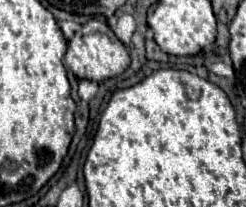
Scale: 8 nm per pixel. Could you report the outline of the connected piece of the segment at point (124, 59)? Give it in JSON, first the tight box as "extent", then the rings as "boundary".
{"extent":[64,20,130,82],"boundary":[[[88,20],[74,34],[74,38],[68,42],[64,62],[74,72],[74,76],[94,80],[94,82],[102,82],[102,80],[108,80],[108,78],[114,78],[114,76],[122,74],[130,66],[130,54],[128,54],[126,46],[114,36],[114,32],[108,28],[106,22]]]}

